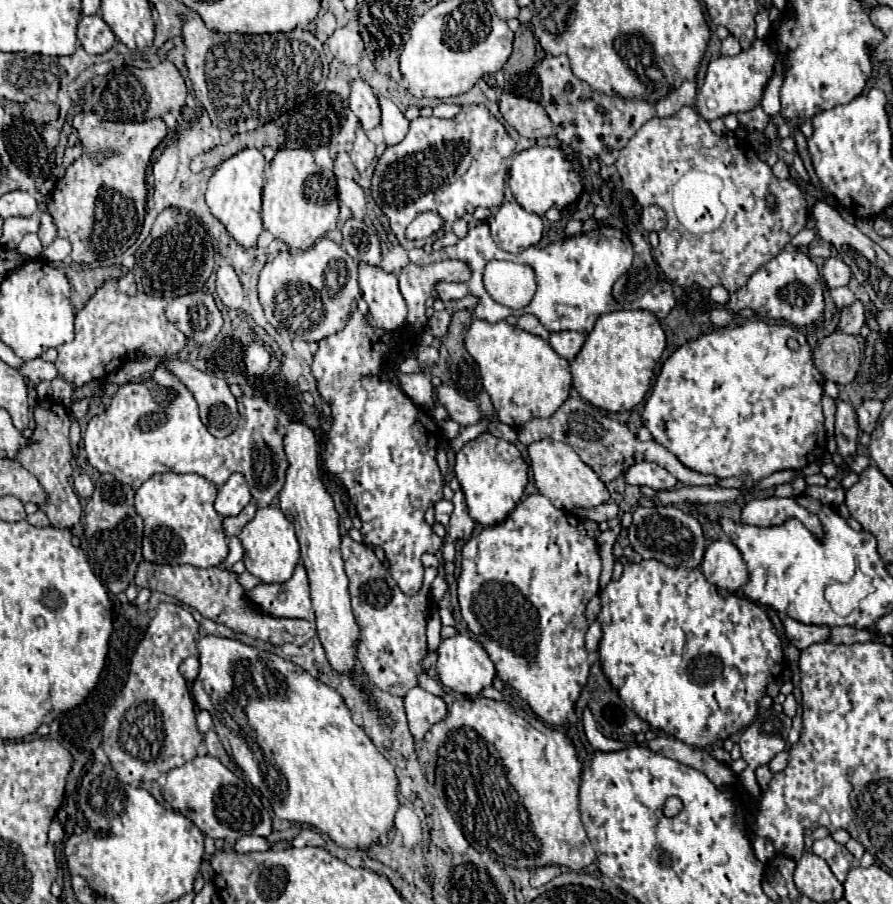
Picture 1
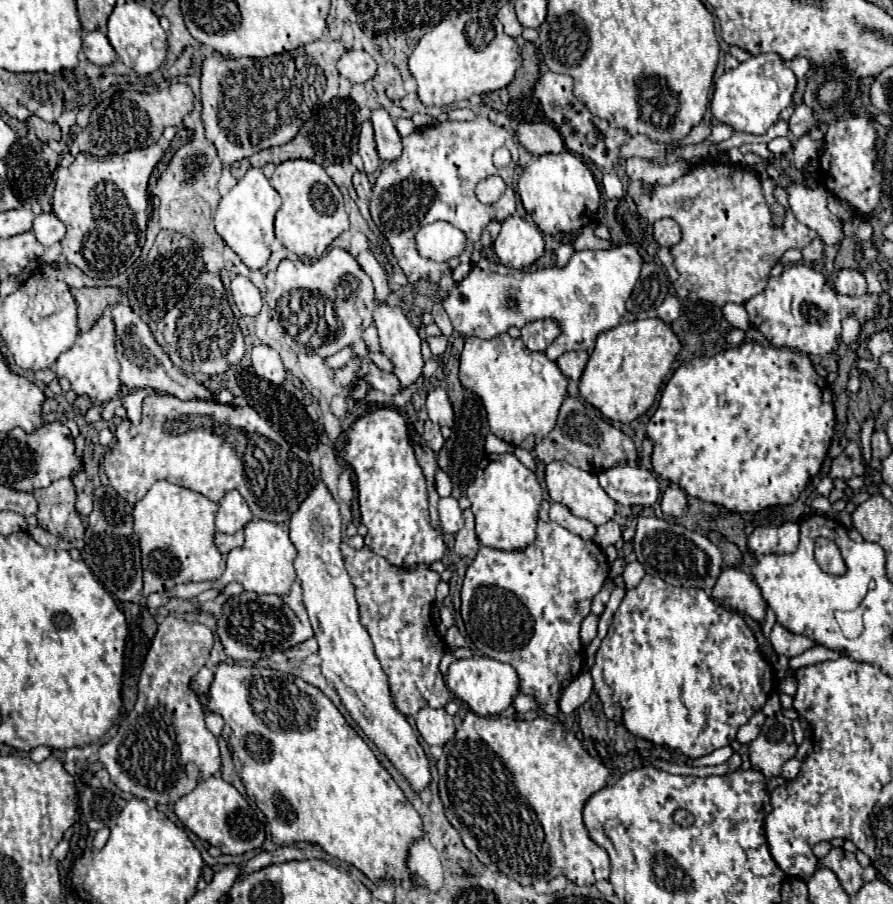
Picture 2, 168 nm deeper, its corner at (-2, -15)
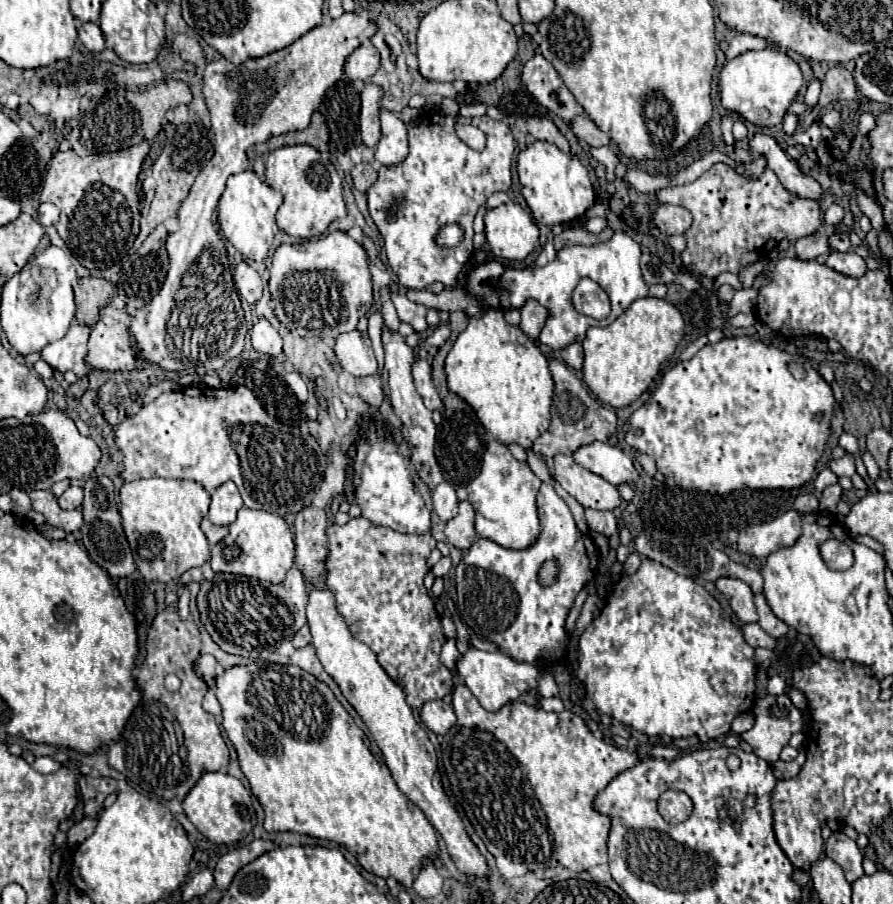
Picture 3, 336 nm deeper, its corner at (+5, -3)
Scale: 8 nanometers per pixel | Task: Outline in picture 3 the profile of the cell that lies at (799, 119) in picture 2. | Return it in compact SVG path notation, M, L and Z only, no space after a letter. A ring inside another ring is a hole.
M815 78L815 80L807 86L807 94L805 94L805 104L807 104L809 108L813 108L813 106L817 104L819 92L821 92L821 82Z

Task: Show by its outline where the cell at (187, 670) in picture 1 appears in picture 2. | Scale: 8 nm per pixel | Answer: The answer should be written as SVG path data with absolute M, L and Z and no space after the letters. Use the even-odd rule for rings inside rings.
M202 668L192 680L190 680L190 688L198 694L198 696L206 696L208 692L208 684L212 682L212 670L210 668Z

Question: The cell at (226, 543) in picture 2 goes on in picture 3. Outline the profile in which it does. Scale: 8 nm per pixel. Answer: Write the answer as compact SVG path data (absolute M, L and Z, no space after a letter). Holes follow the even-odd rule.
M203 518L203 520L201 520L201 530L203 530L203 534L207 536L209 546L215 546L217 542L221 542L221 540L227 536L227 532L229 532L225 526L215 526L215 524L211 524L209 518Z

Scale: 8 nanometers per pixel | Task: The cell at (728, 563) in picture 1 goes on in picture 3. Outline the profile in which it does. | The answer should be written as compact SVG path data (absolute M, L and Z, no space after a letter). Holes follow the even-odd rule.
M719 578L715 584L741 622L757 622L753 592L745 582L735 578Z

